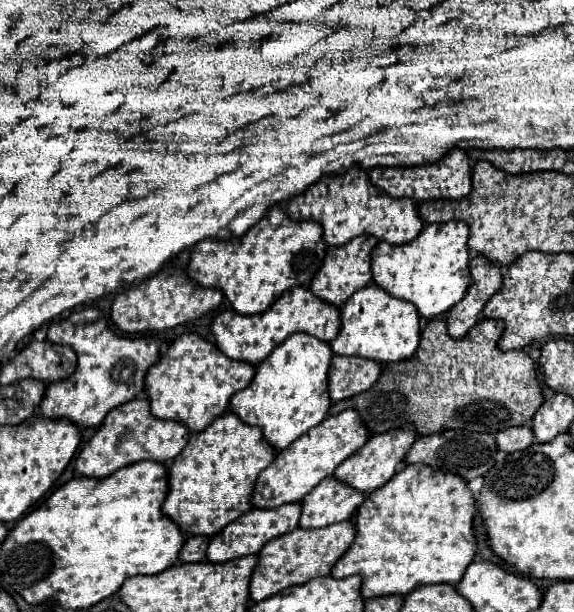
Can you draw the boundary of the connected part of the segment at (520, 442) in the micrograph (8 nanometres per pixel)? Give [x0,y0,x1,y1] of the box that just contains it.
[495,425,535,453]

